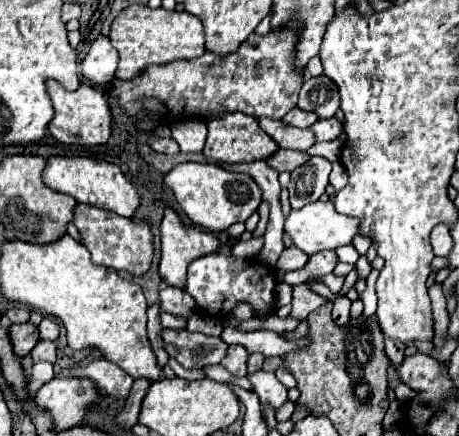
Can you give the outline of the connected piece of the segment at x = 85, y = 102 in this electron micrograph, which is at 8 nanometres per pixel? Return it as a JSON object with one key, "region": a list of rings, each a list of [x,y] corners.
{"region":[[[47,80],[47,92],[53,100],[53,120],[49,122],[49,132],[63,144],[105,144],[111,134],[111,112],[107,106],[107,98],[101,90],[91,84],[81,84],[77,90],[65,90],[59,82]]]}

